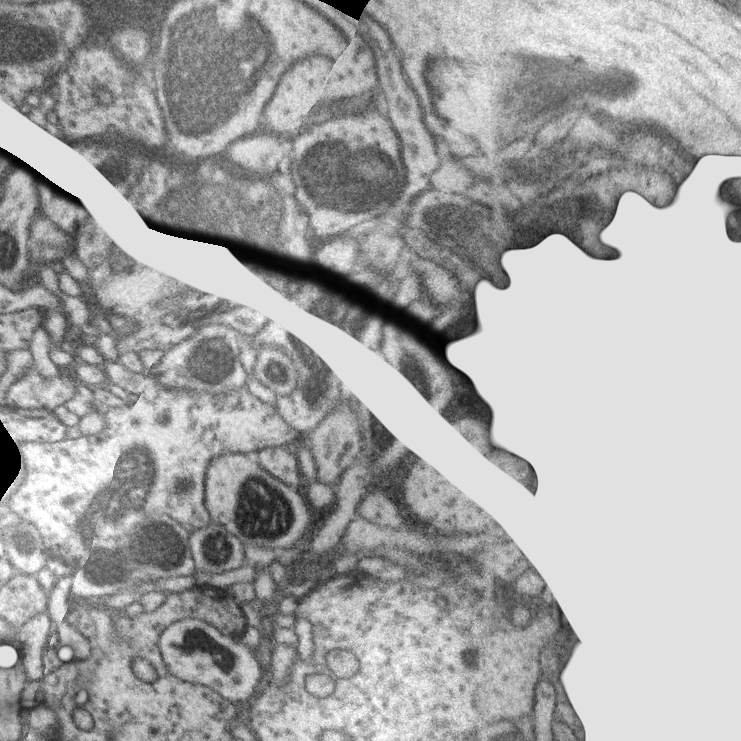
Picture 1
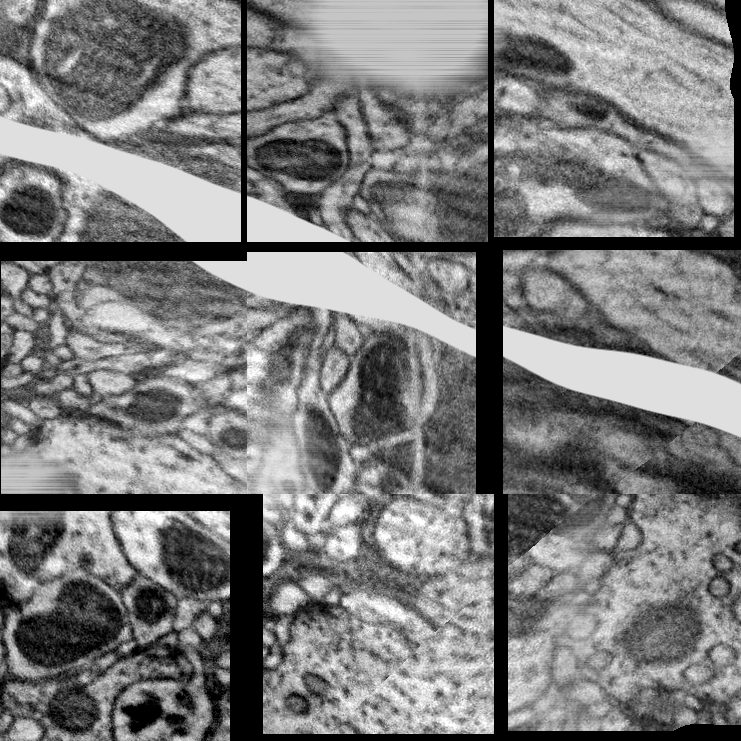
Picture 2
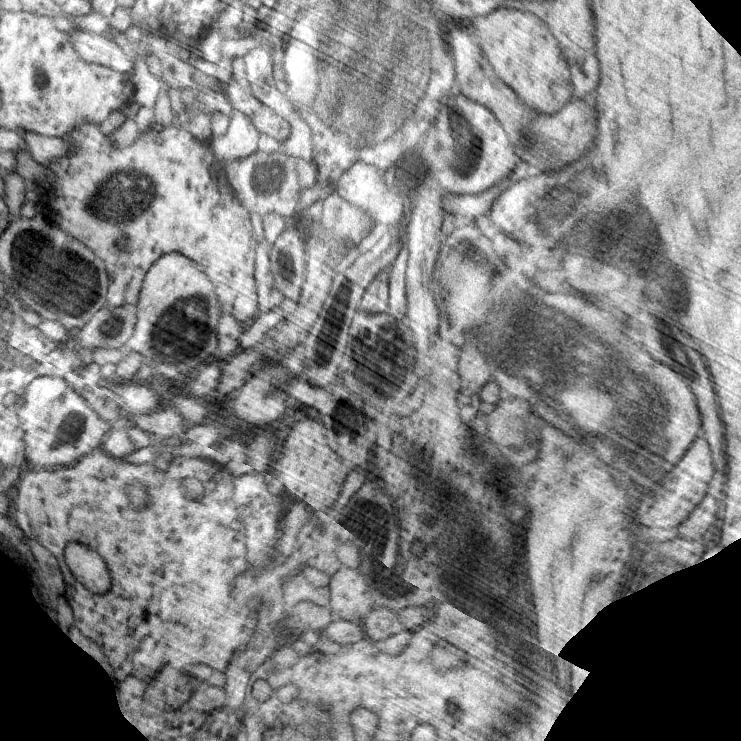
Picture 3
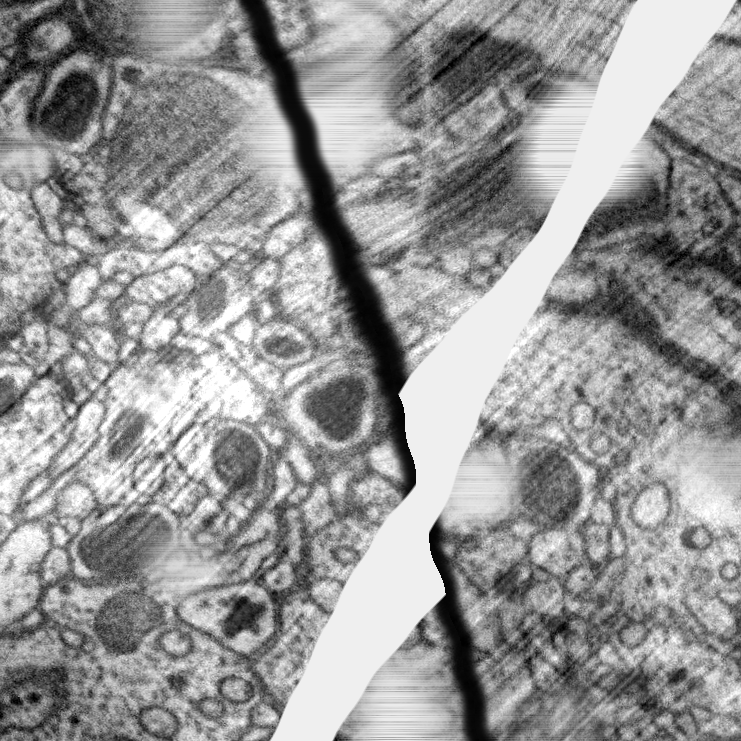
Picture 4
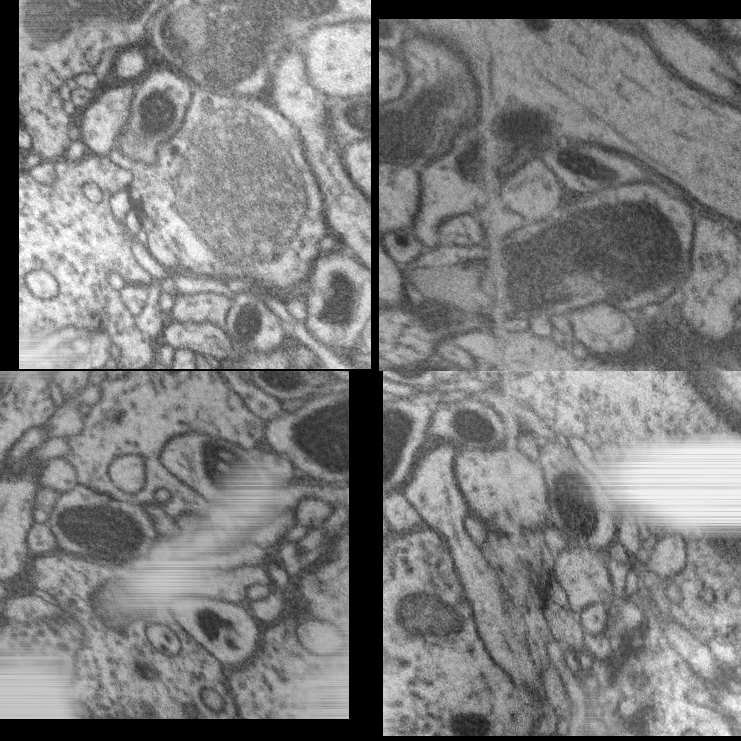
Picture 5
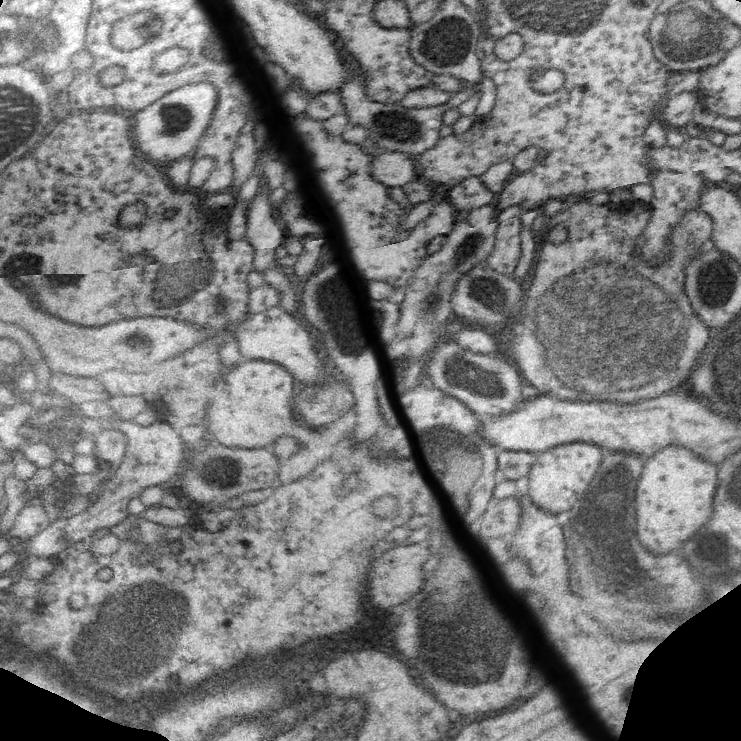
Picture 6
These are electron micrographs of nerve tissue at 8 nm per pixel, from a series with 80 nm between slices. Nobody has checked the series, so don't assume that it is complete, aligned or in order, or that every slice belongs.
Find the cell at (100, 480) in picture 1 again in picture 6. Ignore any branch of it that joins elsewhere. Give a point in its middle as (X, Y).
(350, 220)

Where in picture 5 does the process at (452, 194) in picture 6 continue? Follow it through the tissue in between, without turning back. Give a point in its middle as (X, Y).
(152, 320)

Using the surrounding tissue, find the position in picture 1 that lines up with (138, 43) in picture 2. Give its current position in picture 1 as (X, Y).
(244, 47)

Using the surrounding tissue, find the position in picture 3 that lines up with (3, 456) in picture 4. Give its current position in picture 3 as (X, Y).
(36, 94)

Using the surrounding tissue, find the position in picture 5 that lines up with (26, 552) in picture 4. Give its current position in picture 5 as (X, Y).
(4, 525)

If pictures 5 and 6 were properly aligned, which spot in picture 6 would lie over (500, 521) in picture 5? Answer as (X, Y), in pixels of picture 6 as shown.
(220, 381)

